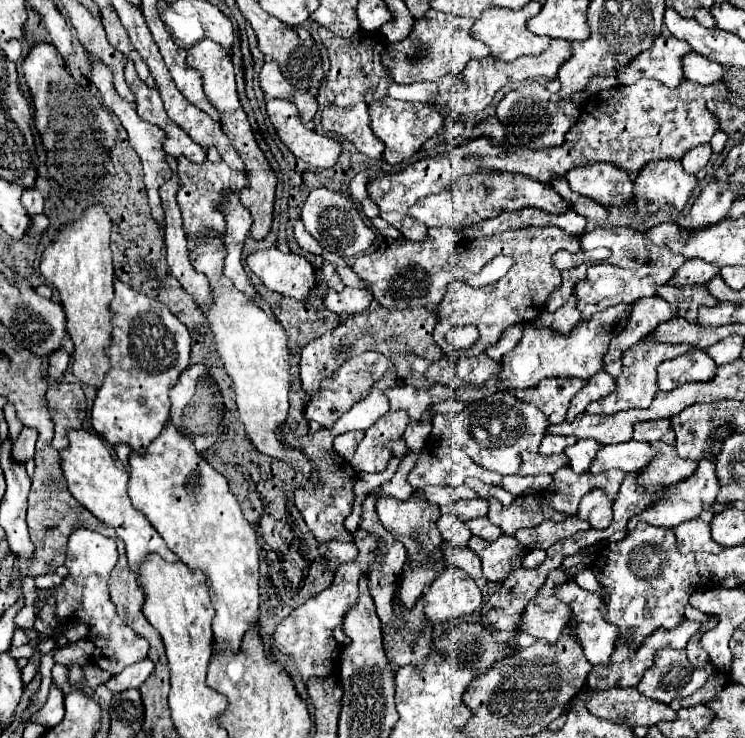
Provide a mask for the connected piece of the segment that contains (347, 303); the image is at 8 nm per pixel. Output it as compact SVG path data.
M345 288L341 294L329 290L323 298L323 306L331 312L337 312L337 314L355 314L355 312L367 310L371 300L373 300L373 296L369 290Z

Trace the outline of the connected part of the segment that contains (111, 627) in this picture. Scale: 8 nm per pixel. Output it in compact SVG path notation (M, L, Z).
M77 528L75 532L71 532L67 544L65 566L69 568L69 576L63 580L61 586L49 590L53 592L53 596L57 596L57 616L65 620L81 618L91 626L89 640L95 644L93 662L99 668L107 670L109 674L117 674L125 666L143 660L149 652L149 642L145 642L145 638L141 638L133 628L129 628L119 618L115 606L109 600L107 580L115 562L117 562L117 546L111 538L105 538L103 534L87 528Z

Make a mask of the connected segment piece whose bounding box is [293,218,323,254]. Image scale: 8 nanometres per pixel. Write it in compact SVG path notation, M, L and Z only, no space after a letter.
M297 218L295 220L295 224L293 224L293 234L295 234L295 240L297 240L297 244L303 248L303 250L307 250L307 252L313 252L313 254L323 254L323 248L321 248L321 244L303 228L303 224L301 224L301 220Z

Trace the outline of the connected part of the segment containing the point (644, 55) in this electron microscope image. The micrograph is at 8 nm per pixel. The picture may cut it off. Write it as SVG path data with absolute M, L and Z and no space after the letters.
M657 36L653 48L641 52L637 62L629 64L629 68L621 68L617 78L621 84L633 84L639 78L655 78L665 86L675 88L683 76L683 58L691 52L685 40L677 40L675 36Z

